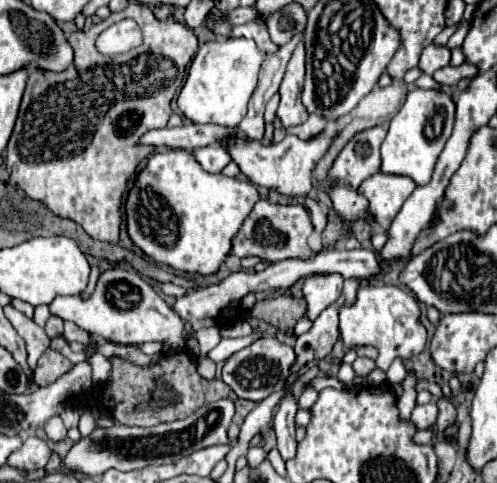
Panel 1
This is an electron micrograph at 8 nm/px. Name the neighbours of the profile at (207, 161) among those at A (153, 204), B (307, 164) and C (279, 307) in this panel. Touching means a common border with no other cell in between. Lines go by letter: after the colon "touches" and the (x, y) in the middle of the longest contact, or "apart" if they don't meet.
A: touches (203, 167)
B: touches (229, 153)
C: apart

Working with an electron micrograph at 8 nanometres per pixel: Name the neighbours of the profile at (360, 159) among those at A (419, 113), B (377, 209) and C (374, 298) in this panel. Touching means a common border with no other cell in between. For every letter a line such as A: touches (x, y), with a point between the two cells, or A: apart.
A: touches (380, 148)
B: touches (368, 177)
C: apart

